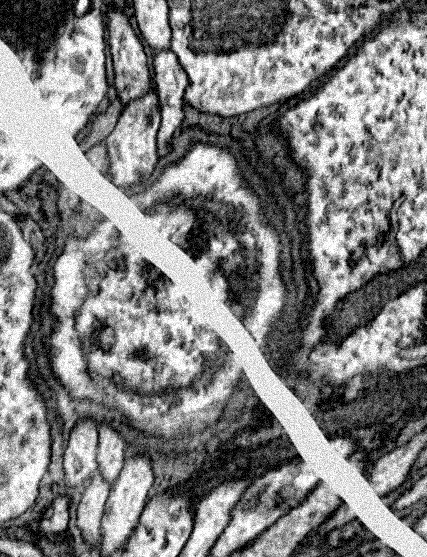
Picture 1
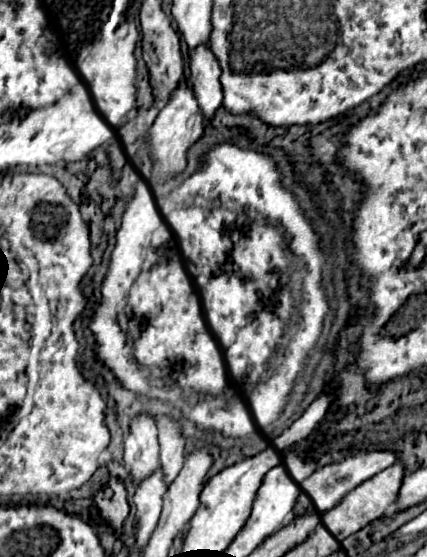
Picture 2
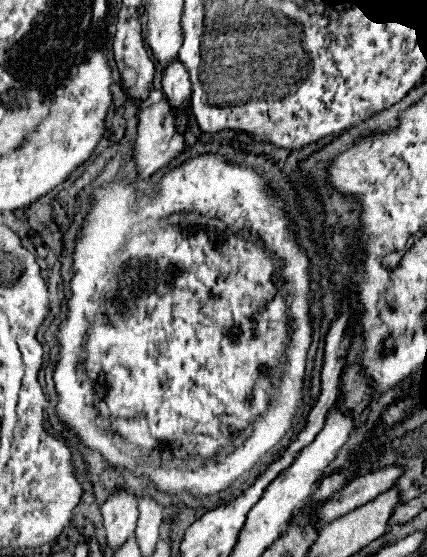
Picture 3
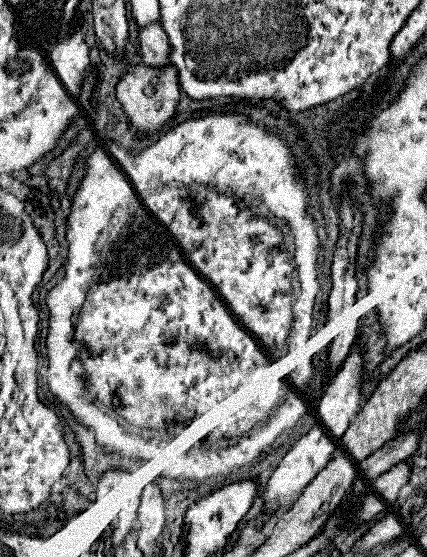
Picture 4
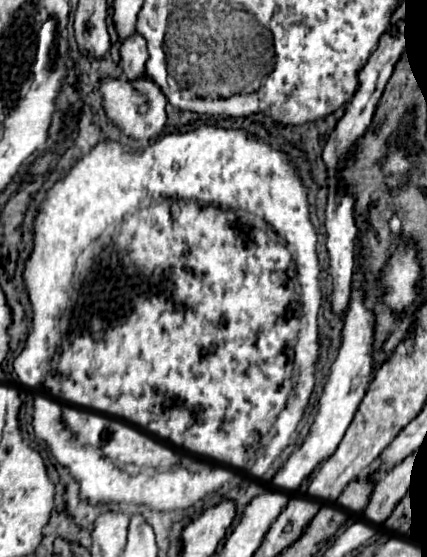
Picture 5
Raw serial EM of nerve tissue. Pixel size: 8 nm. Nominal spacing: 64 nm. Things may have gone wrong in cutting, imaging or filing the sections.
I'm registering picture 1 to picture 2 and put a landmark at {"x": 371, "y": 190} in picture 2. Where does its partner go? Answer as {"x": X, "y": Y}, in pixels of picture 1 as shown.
{"x": 333, "y": 168}

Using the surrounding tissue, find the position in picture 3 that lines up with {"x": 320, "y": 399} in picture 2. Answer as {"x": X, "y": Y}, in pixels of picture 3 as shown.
{"x": 304, "y": 426}

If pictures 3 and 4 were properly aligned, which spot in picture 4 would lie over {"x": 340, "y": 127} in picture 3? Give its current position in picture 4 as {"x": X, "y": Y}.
{"x": 332, "y": 93}

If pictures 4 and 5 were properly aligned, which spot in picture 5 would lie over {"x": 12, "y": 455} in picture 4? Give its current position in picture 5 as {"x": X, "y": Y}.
{"x": 4, "y": 497}

